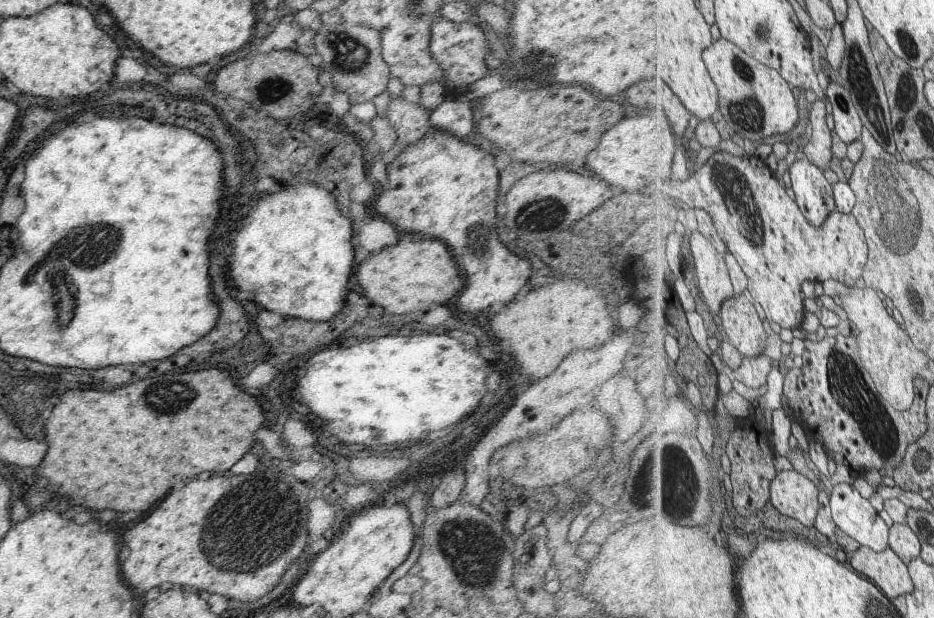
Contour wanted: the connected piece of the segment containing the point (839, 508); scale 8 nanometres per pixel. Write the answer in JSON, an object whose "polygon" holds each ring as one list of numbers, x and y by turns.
{"polygon":[[837,484,831,490,831,510,837,527,860,545,877,553,889,547,890,529,875,506,851,484]]}

